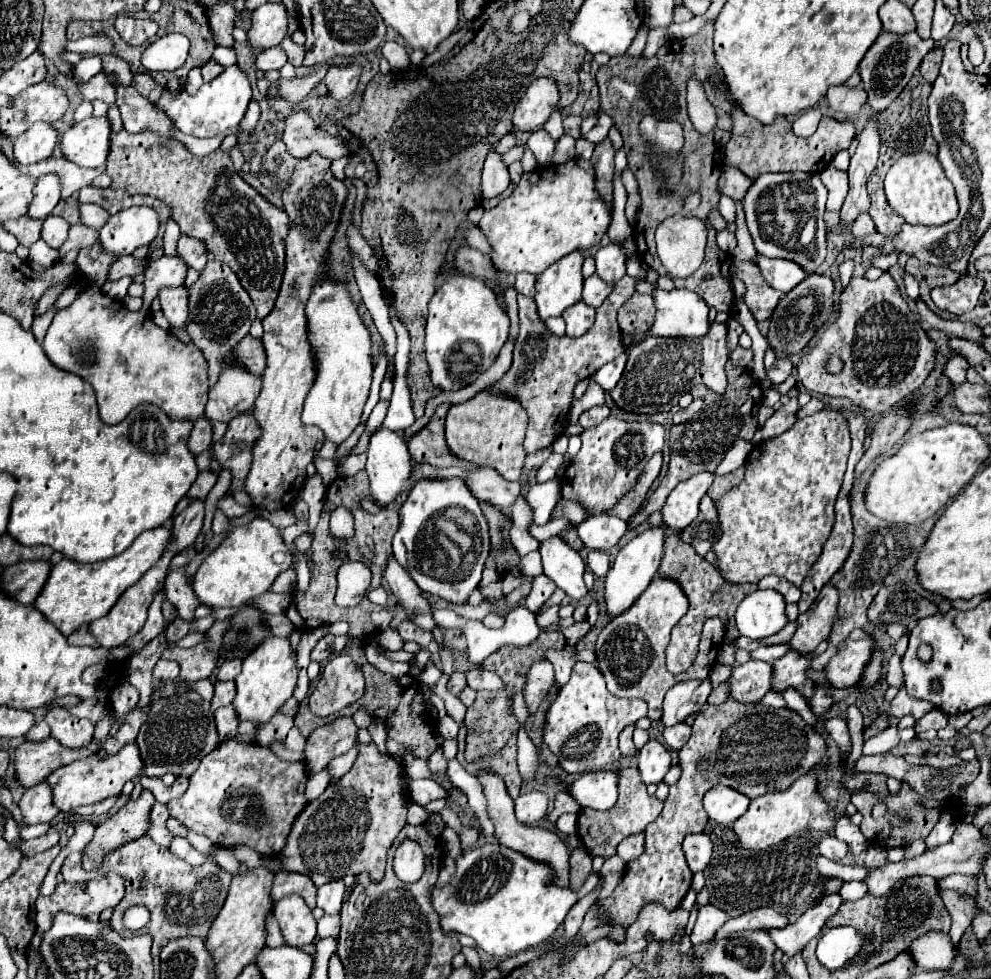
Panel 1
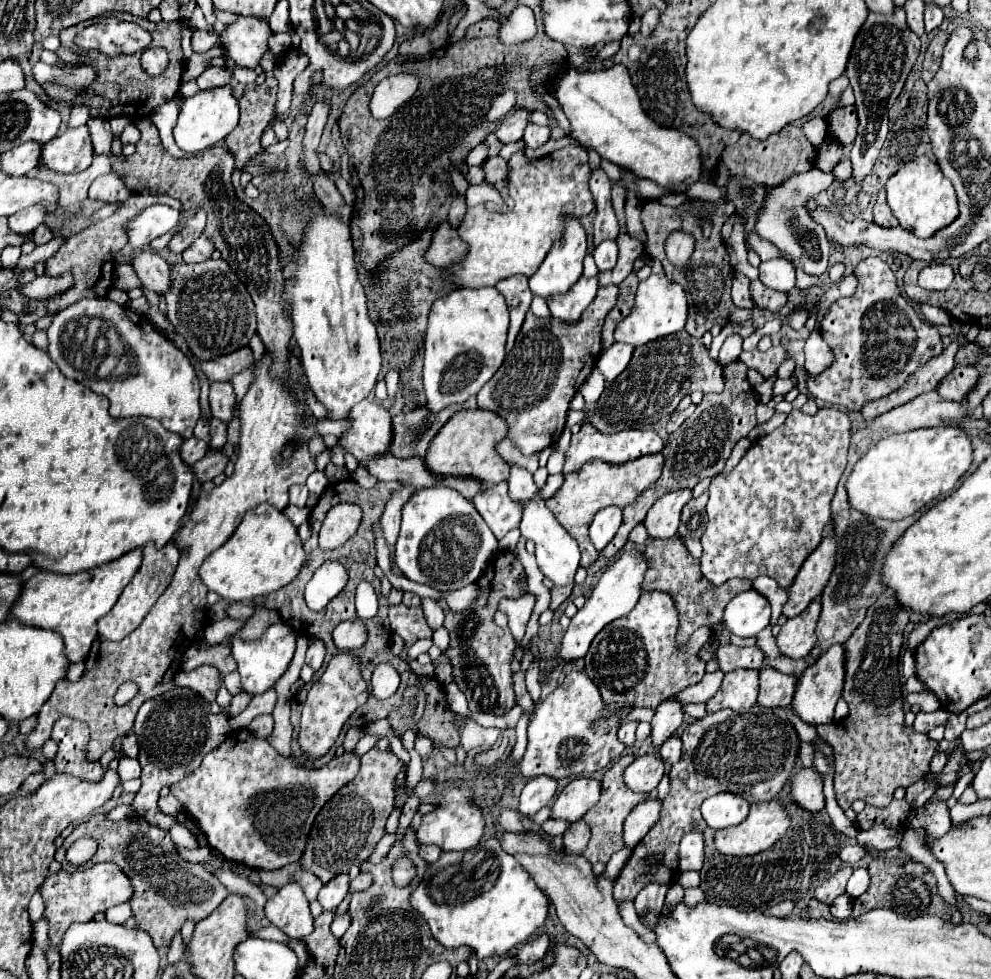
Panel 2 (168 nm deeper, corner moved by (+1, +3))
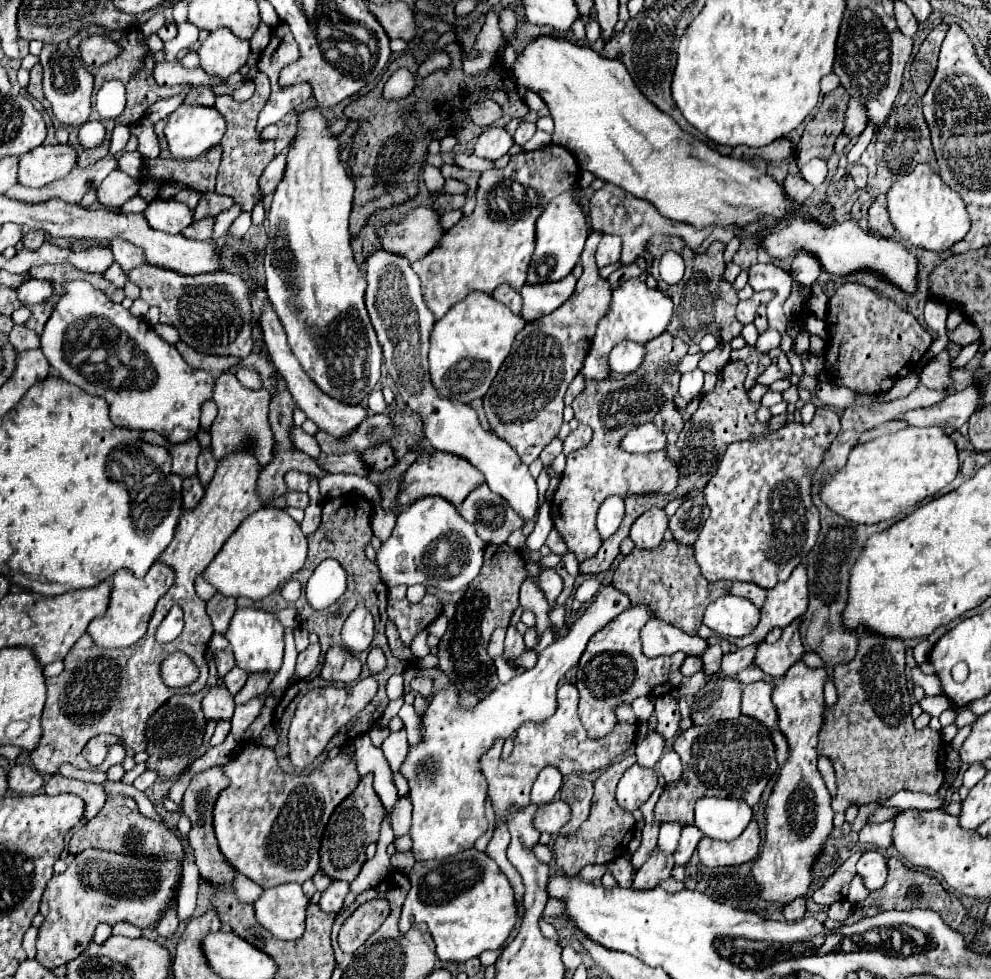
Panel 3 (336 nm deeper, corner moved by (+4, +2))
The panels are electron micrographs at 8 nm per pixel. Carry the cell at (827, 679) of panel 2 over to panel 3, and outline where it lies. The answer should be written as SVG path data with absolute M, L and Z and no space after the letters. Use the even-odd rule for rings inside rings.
M803 662L787 670L783 684L773 690L773 704L779 712L779 728L787 736L791 754L781 766L777 784L767 802L767 834L765 846L755 860L751 874L761 886L761 896L773 902L791 902L803 896L813 878L811 864L823 848L825 838L833 828L831 794L817 770L817 732L823 726L823 686L831 678L829 668L809 668Z

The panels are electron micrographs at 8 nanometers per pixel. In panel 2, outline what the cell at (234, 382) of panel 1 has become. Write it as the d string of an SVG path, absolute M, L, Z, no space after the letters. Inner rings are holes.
M210 421L210 449L220 451L224 443L226 443L226 425Z

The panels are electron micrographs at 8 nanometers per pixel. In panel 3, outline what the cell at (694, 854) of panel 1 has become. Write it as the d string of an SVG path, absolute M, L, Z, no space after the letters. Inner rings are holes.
M685 826L685 828L681 830L681 838L679 838L677 850L673 852L673 858L675 858L675 864L677 864L677 866L685 866L685 864L691 860L693 852L695 852L699 840L701 840L701 836L703 836L703 834L701 834L695 826Z

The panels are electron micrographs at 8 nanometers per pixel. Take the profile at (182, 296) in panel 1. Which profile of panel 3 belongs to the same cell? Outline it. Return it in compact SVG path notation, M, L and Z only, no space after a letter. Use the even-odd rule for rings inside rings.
M113 240L111 242L111 250L115 254L115 262L125 270L129 272L131 268L139 268L139 264L143 264L143 252L139 252L139 248L135 248L133 244L129 242L123 242L123 240Z

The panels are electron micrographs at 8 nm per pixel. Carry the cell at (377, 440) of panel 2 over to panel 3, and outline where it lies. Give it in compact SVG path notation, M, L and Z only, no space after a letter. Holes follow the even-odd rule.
M267 304L263 314L261 314L261 326L263 326L265 344L267 344L267 350L269 350L269 356L271 356L273 364L275 364L275 368L285 378L287 388L289 388L295 404L307 414L307 418L311 418L321 430L329 432L335 438L343 438L343 436L347 436L347 432L355 432L355 428L359 428L359 424L367 418L367 410L363 406L357 406L357 404L355 406L353 404L343 404L343 402L339 402L335 398L329 398L327 394L319 392L319 388L303 372L303 368L299 366L297 358L293 356L293 352L291 352L291 348L287 344L287 336L283 332L283 326L281 326L281 322L279 322L279 318L277 318L277 314L275 314L271 304Z

